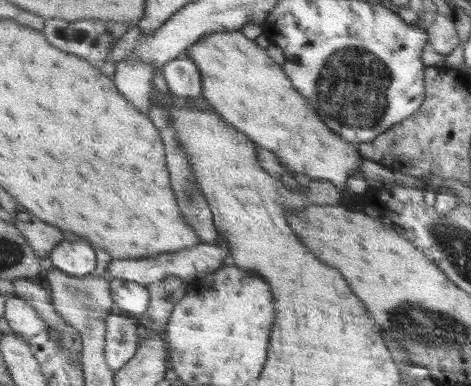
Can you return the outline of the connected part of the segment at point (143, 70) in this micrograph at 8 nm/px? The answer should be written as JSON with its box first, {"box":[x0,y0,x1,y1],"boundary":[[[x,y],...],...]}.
{"box":[114,57,154,115],"boundary":[[[128,57],[115,65],[114,84],[140,112],[149,115],[152,105],[150,95],[154,93],[152,79],[150,79],[154,69],[150,67],[150,63],[140,61],[136,57]]]}

